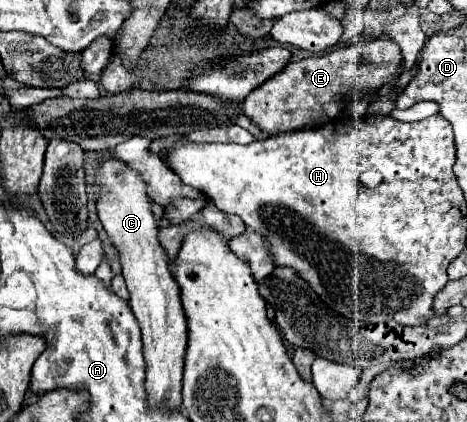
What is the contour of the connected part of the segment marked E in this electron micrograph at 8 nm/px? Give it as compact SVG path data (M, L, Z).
M391 39L369 41L369 45L349 45L323 55L311 55L289 63L277 77L261 89L249 93L243 113L263 133L283 133L313 125L319 119L335 119L347 105L363 99L383 85L403 63L399 45Z

